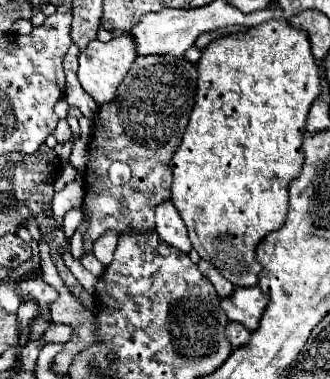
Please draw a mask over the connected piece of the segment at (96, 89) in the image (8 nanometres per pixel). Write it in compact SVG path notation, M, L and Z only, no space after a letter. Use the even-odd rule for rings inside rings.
M126 34L114 36L110 42L98 42L98 40L90 42L90 46L78 56L78 80L80 80L80 86L100 106L114 100L116 88L120 86L120 82L128 74L128 70L130 70L136 56L138 54L134 54L134 40L130 36L126 36Z

